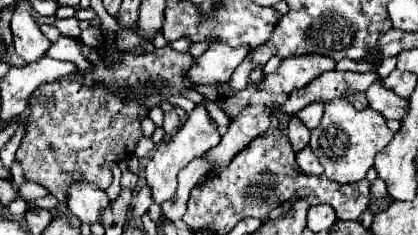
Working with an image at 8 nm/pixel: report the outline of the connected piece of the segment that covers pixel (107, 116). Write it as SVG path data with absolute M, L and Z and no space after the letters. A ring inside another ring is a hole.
M170 45L154 49L152 53L134 55L130 49L120 53L120 59L114 61L108 55L102 55L108 65L92 65L88 71L70 73L68 77L62 77L60 81L52 81L48 85L40 85L36 93L30 97L30 115L26 125L26 135L16 151L16 161L22 165L22 171L29 171L29 178L34 183L40 183L50 189L50 193L58 201L66 201L66 191L72 181L88 181L96 183L100 189L108 189L112 181L112 165L120 163L130 157L142 137L142 117L148 115L148 109L152 105L162 105L168 101L168 95L184 93L188 89L194 89L192 81L188 81L188 69L194 61L190 53L178 53Z

